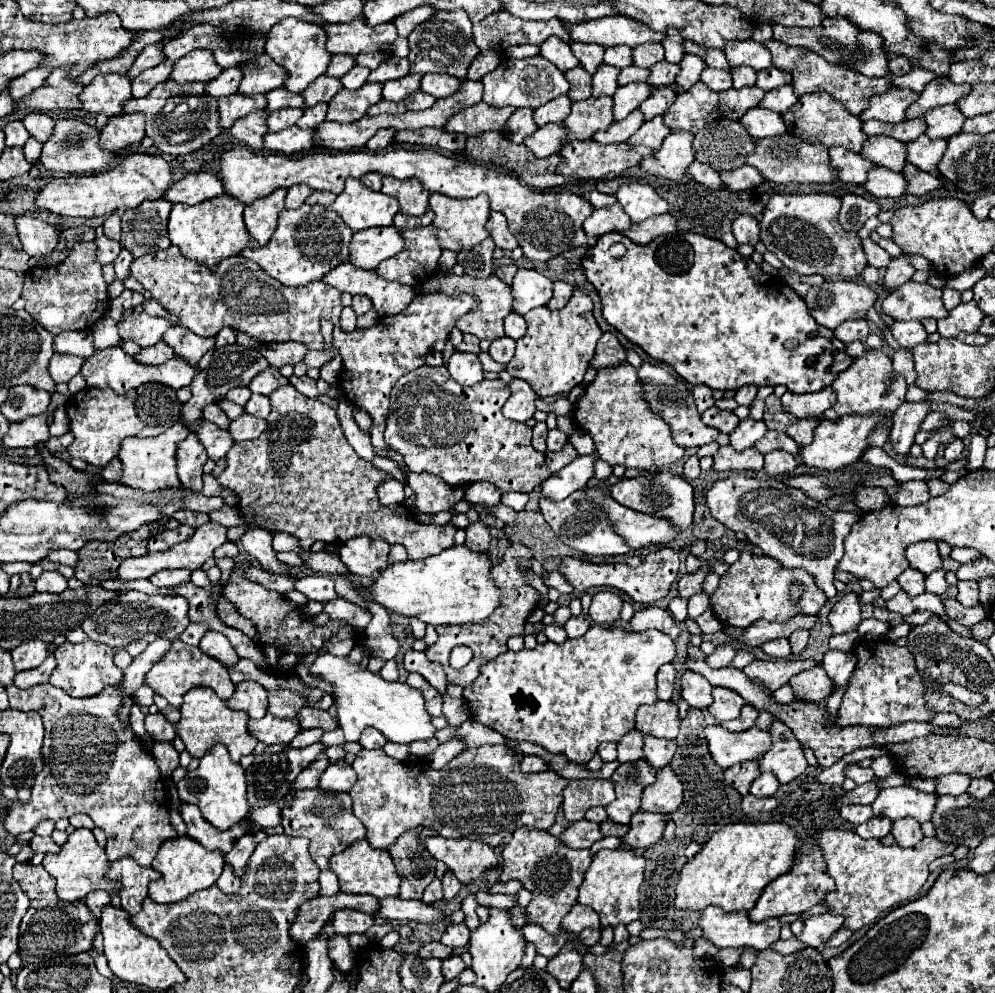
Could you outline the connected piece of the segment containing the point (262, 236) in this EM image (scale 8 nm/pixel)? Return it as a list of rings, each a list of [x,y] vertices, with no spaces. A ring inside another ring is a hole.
[[[277,188],[269,196],[259,198],[253,204],[245,206],[247,230],[261,246],[265,246],[271,240],[277,228],[279,212],[285,208],[285,192],[287,192],[285,188]]]

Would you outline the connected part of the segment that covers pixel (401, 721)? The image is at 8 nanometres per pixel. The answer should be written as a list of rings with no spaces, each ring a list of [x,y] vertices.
[[[323,652],[309,666],[309,674],[333,686],[331,696],[337,706],[337,722],[347,742],[357,742],[365,728],[377,728],[389,742],[409,744],[413,740],[429,740],[435,736],[431,716],[423,706],[423,696],[403,682],[387,682],[379,674],[369,672],[361,664],[353,664],[347,656]]]

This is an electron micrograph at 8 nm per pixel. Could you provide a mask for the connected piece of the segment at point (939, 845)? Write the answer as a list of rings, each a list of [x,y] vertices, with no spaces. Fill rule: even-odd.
[[[821,830],[817,838],[827,862],[827,872],[837,884],[837,892],[829,892],[825,904],[831,912],[843,916],[843,926],[853,932],[871,924],[885,912],[915,900],[919,888],[929,876],[929,864],[957,848],[955,844],[945,844],[935,836],[925,836],[913,848],[901,848],[897,844],[883,846],[879,840],[863,840],[855,832],[847,830]]]

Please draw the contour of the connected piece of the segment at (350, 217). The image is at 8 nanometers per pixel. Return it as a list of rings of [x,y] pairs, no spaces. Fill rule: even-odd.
[[[347,178],[345,190],[331,208],[353,232],[359,232],[371,226],[391,226],[393,216],[399,212],[399,202],[383,192],[369,190],[357,178]]]

